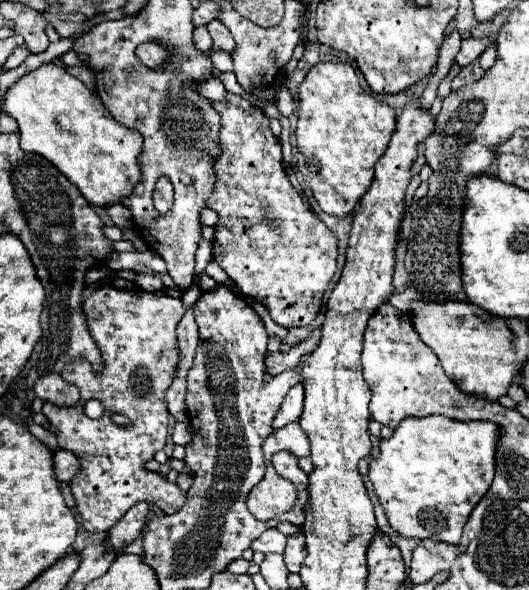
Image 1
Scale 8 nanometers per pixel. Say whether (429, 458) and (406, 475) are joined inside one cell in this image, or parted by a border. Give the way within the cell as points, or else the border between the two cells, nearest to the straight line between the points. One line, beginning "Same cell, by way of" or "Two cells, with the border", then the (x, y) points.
Same cell, by way of (418, 466)

